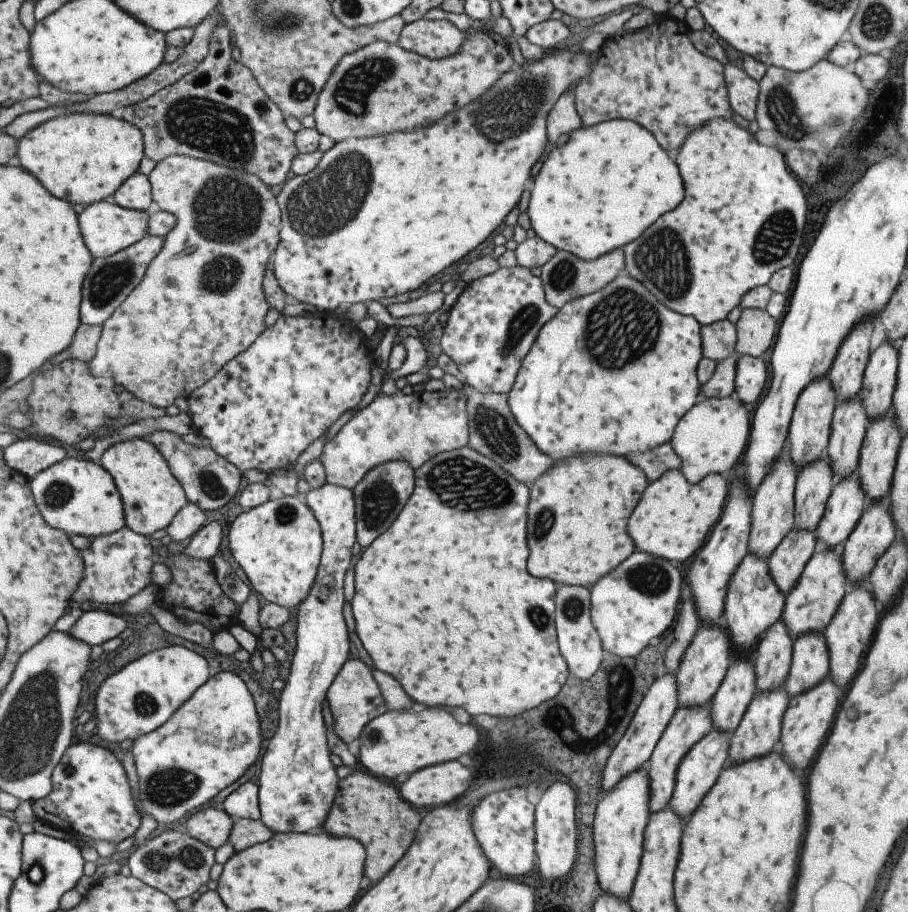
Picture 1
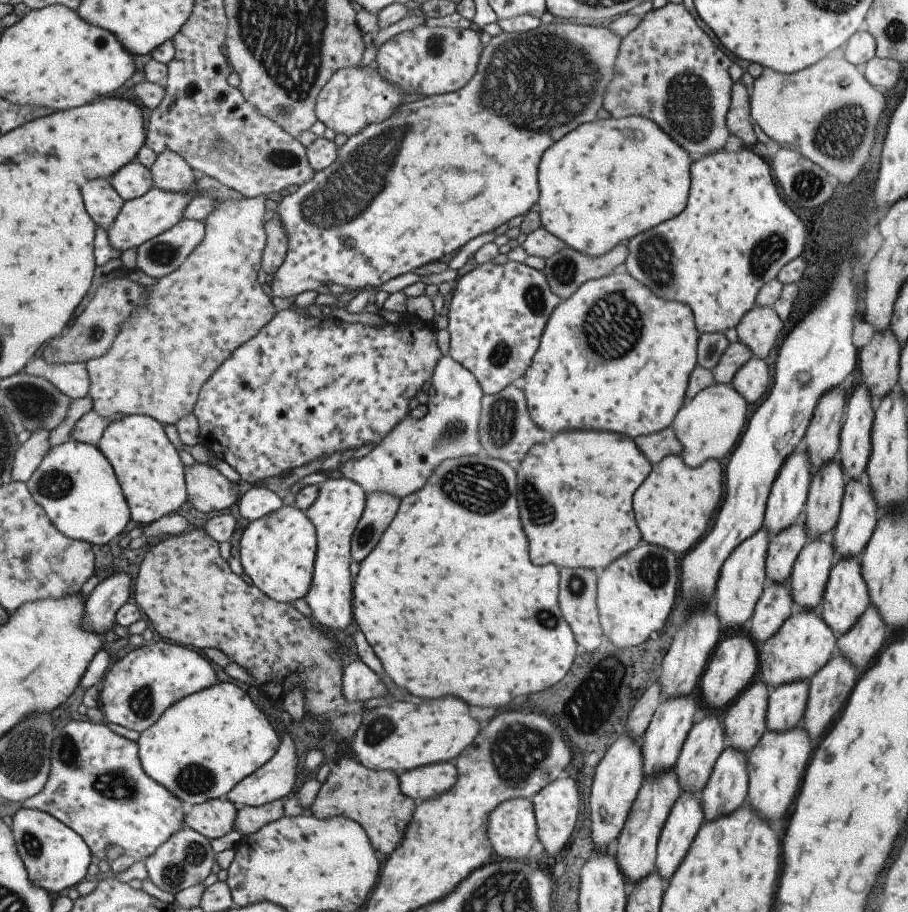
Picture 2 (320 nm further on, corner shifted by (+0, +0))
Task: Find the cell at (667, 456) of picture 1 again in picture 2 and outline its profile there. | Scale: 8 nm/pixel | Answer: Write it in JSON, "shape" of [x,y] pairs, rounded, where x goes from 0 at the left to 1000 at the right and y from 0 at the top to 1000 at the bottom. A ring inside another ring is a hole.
{"shape":[[[739,466],[720,474],[719,476],[706,477],[697,481],[699,489],[708,497],[716,509],[726,507],[736,498],[750,498],[750,486],[742,477]]]}

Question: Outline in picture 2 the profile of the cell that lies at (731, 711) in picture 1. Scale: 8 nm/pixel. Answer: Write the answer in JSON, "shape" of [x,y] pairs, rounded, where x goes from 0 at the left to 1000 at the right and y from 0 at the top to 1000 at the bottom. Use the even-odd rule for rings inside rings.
{"shape":[[[779,780],[770,792],[763,794],[763,797],[756,806],[748,829],[741,840],[751,868],[772,868],[792,827],[801,819],[794,784],[795,781]]]}

